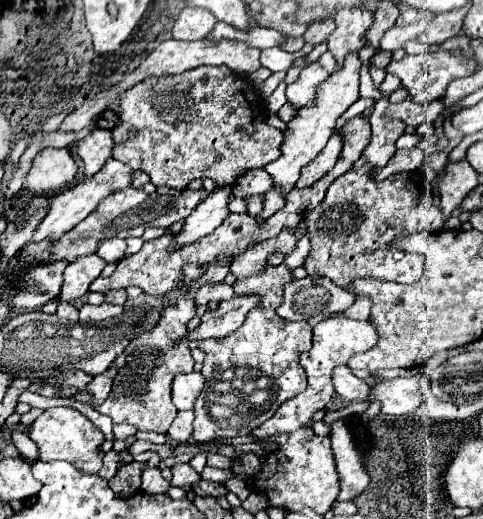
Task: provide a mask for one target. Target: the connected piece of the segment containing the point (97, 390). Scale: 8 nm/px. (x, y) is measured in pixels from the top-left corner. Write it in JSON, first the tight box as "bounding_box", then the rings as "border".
{"bounding_box":[87,367,117,407],"border":[[[109,367],[107,371],[103,371],[99,375],[93,375],[93,379],[87,385],[87,391],[91,391],[91,397],[93,397],[91,407],[97,407],[107,399],[115,375],[117,375],[117,367]]]}

